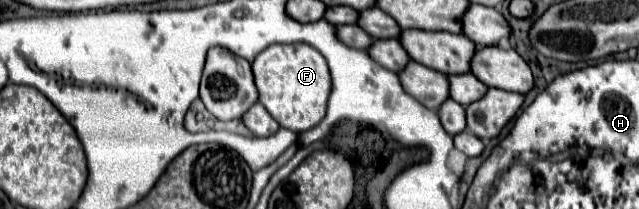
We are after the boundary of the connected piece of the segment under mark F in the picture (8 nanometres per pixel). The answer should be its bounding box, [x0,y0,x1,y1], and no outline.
[251,44,331,132]

